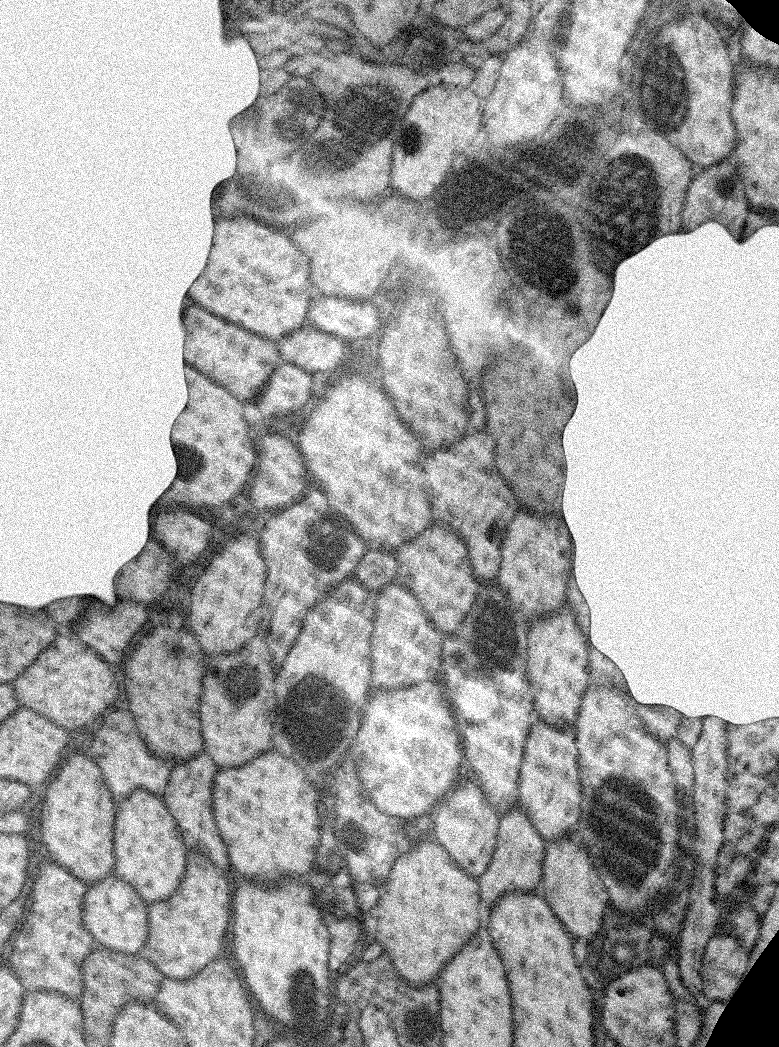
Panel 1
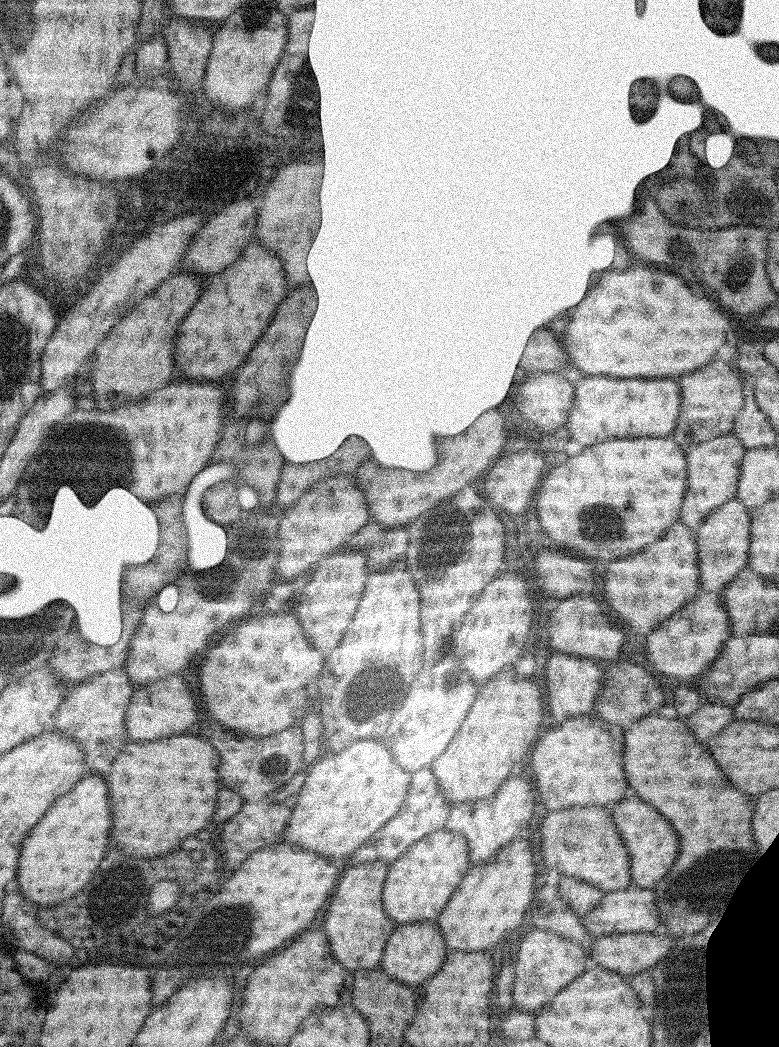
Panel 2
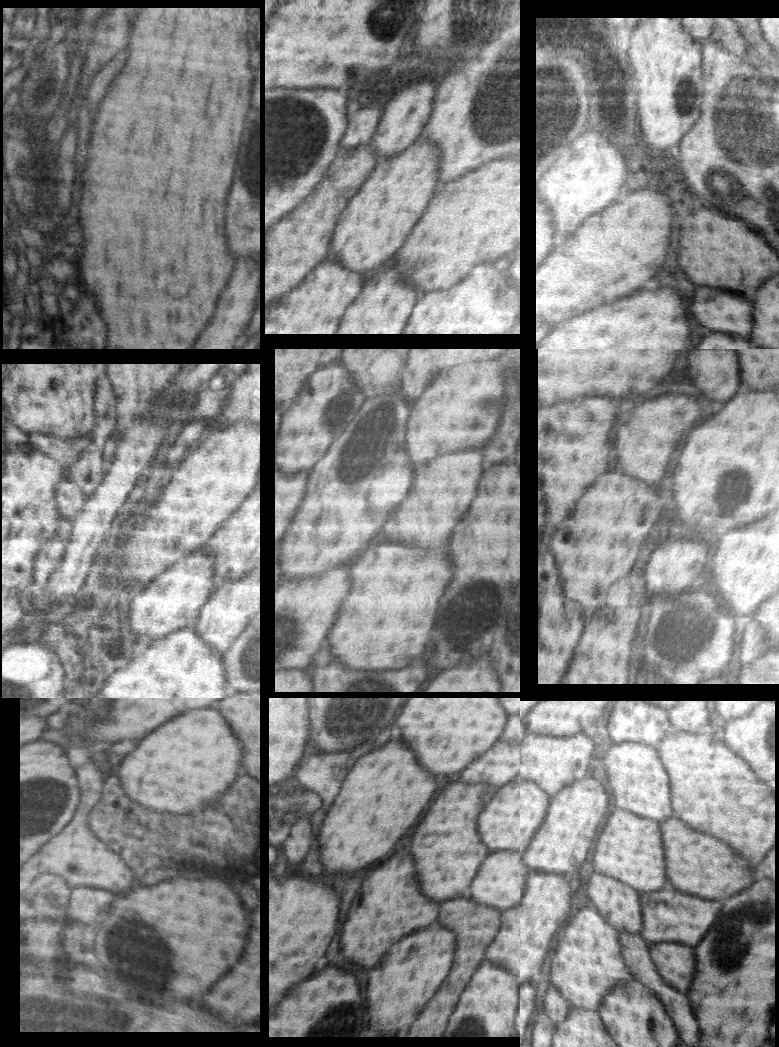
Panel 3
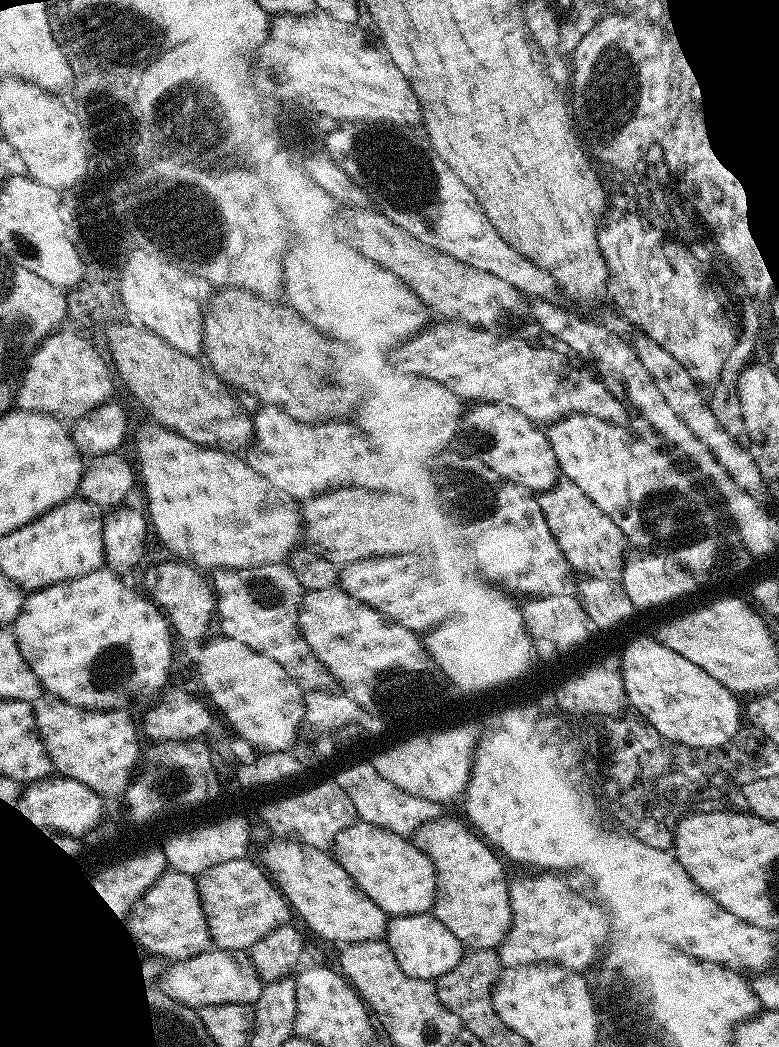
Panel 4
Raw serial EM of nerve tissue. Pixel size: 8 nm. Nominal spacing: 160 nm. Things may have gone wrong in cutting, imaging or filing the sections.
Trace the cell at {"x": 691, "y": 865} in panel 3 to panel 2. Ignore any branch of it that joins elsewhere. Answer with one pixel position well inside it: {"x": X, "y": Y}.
{"x": 651, "y": 846}

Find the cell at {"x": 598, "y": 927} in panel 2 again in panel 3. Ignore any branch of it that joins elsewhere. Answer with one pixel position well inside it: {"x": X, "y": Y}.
{"x": 672, "y": 915}

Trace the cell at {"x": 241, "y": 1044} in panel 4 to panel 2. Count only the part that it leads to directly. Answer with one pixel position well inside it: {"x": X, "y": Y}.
{"x": 627, "y": 953}

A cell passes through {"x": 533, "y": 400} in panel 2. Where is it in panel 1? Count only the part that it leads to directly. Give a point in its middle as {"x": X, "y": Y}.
{"x": 290, "y": 389}

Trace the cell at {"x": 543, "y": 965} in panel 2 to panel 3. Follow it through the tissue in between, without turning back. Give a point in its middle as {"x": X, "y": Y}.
{"x": 590, "y": 956}

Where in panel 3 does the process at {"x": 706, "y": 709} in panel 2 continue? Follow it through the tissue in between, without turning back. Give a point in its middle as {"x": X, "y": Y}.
{"x": 764, "y": 676}

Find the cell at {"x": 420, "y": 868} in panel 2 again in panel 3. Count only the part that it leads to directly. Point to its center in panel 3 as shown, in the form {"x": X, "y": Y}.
{"x": 512, "y": 820}

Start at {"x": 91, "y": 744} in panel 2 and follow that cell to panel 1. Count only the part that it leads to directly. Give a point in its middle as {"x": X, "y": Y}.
{"x": 516, "y": 865}

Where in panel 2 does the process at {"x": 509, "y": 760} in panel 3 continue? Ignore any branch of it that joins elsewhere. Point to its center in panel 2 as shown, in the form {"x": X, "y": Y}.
{"x": 422, "y": 810}

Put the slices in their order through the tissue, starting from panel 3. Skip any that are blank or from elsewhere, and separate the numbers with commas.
3, 4, 1, 2

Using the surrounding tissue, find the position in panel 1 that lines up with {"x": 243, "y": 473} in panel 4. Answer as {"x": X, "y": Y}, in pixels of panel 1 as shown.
{"x": 408, "y": 442}

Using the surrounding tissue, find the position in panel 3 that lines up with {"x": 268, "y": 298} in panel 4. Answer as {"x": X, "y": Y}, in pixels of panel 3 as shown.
{"x": 436, "y": 194}

